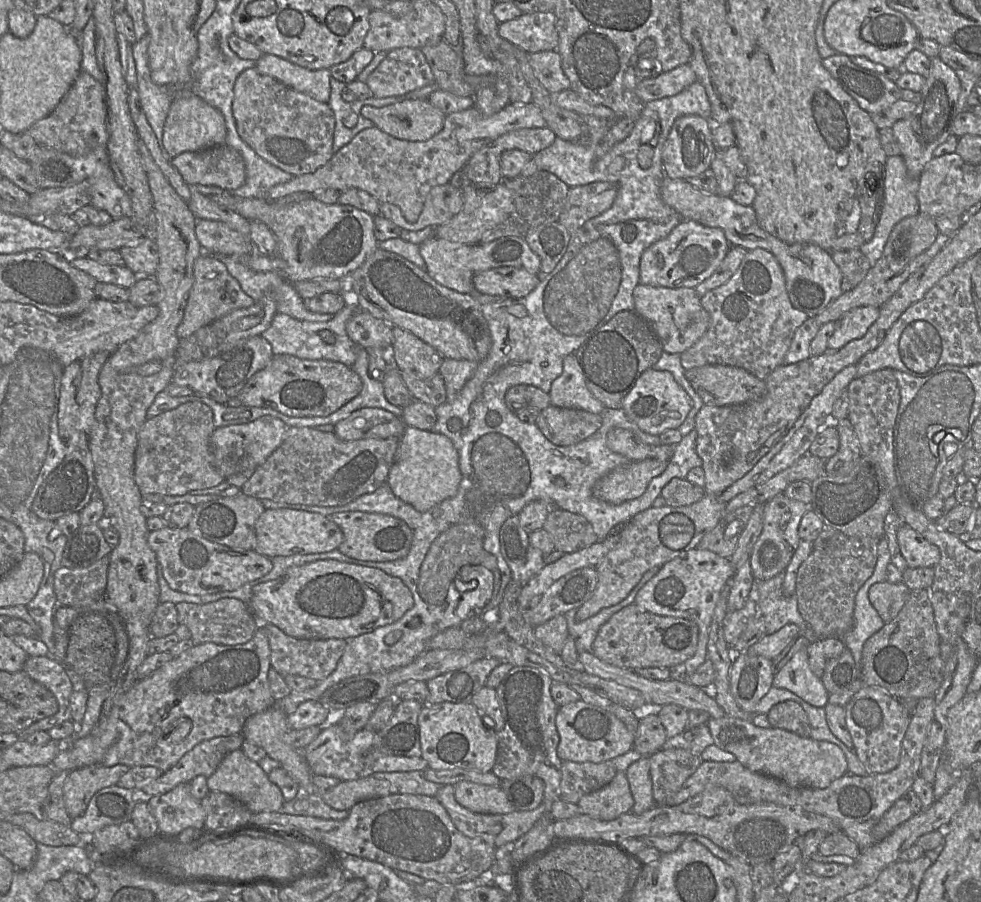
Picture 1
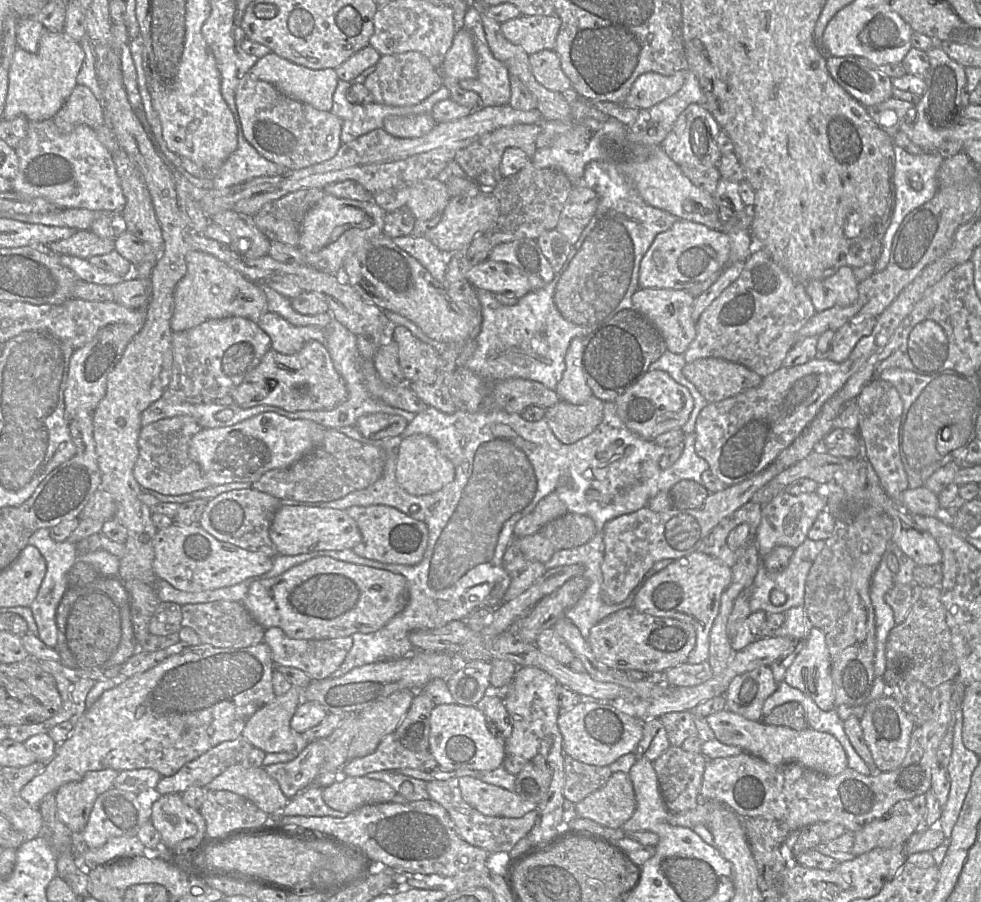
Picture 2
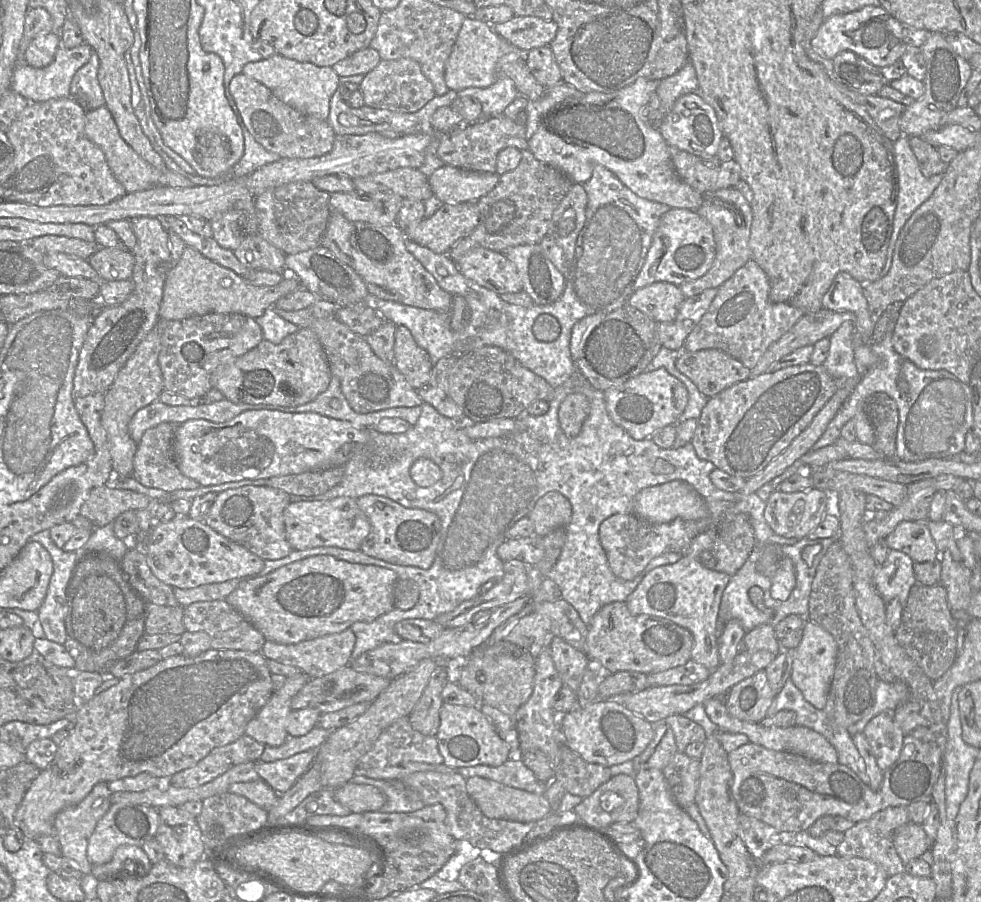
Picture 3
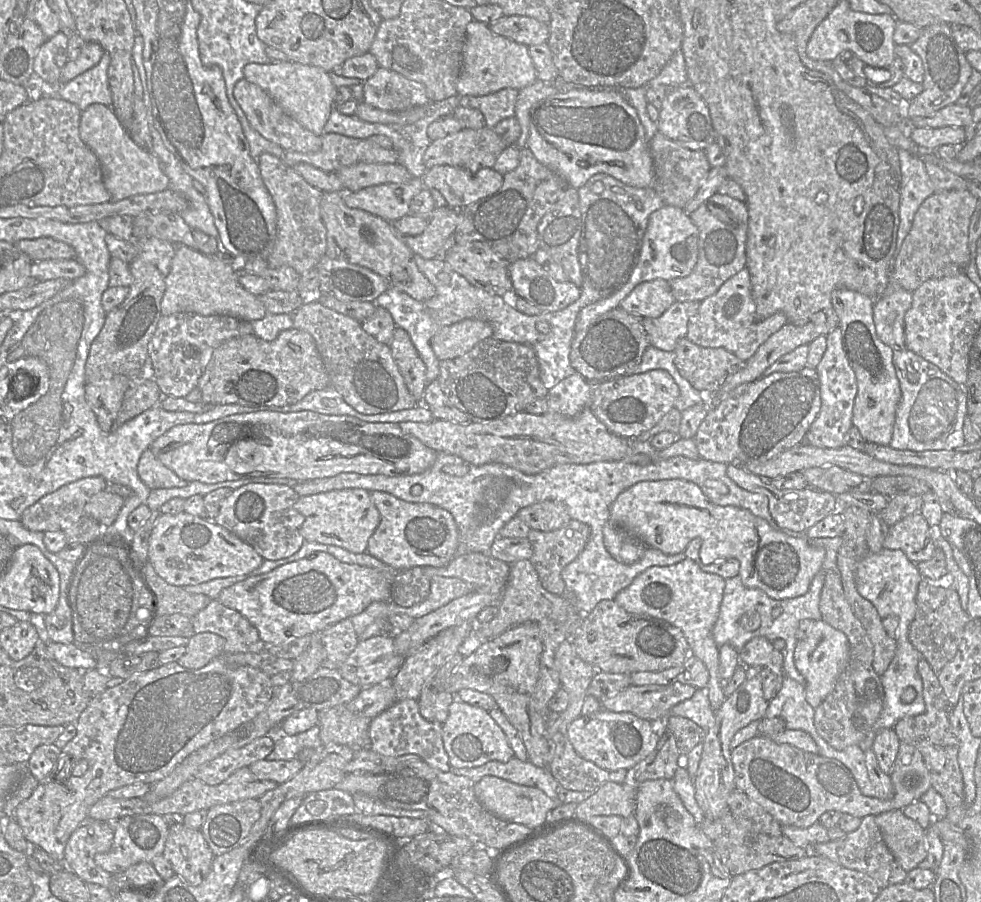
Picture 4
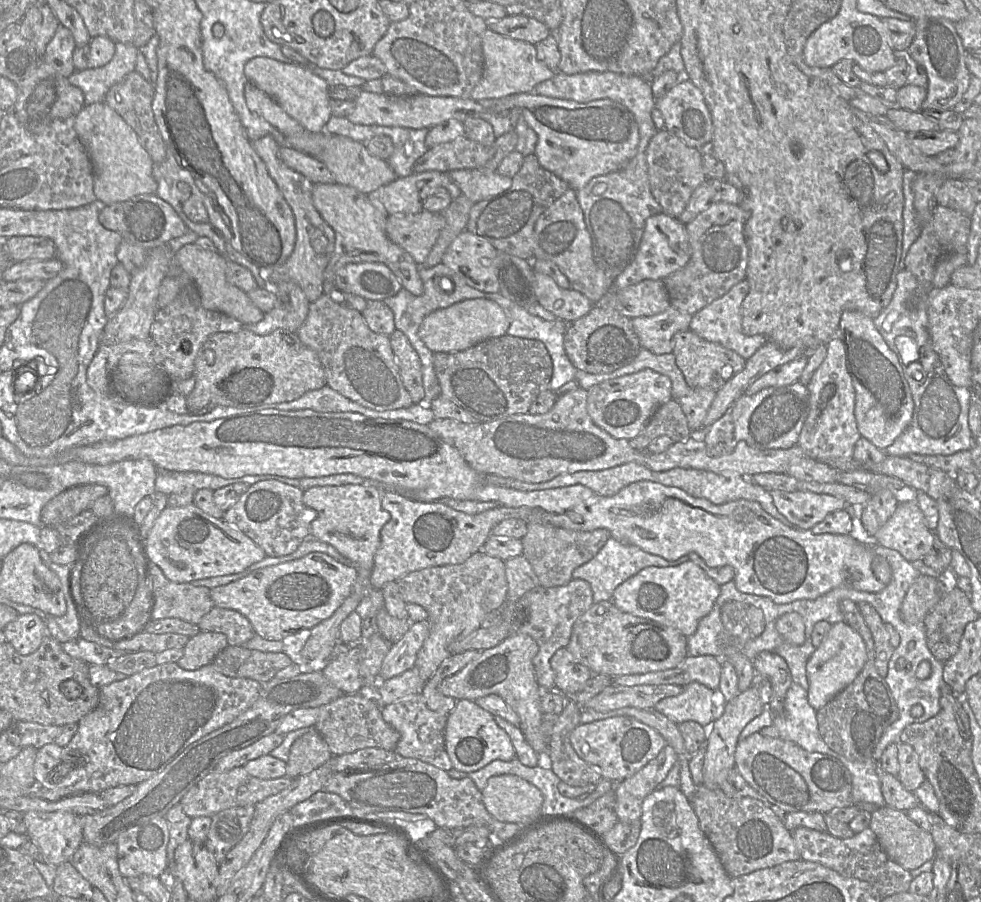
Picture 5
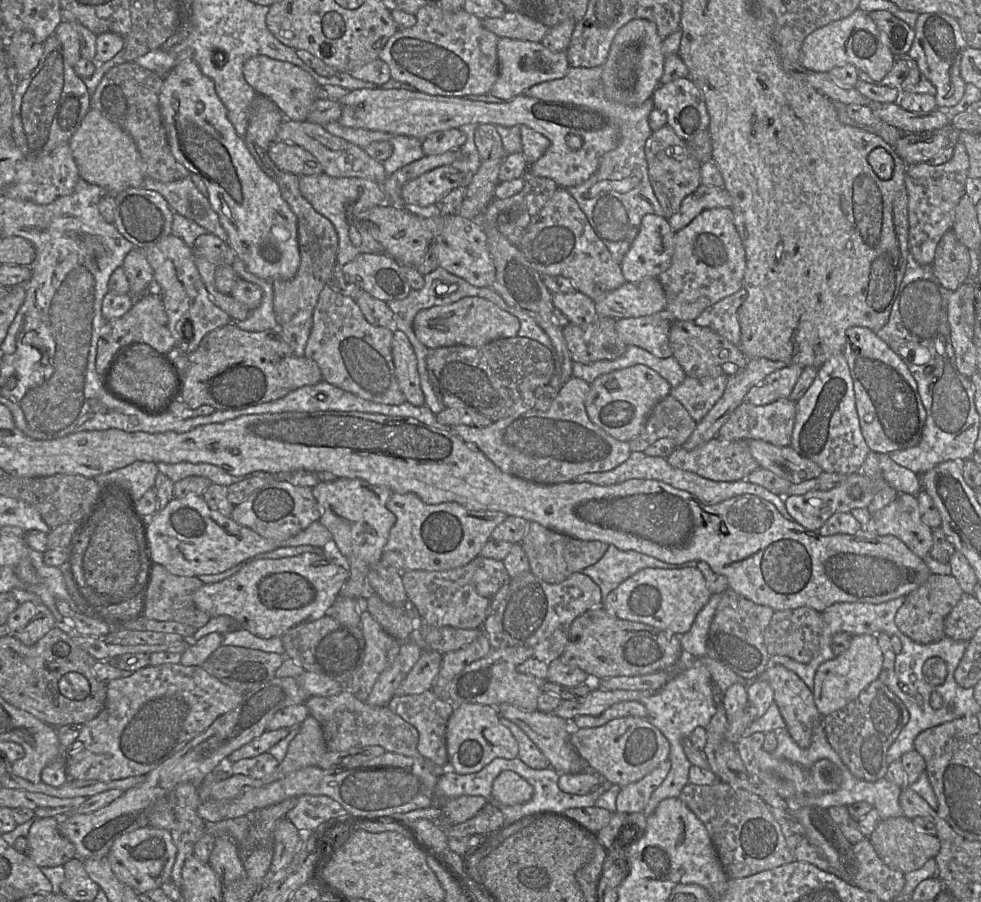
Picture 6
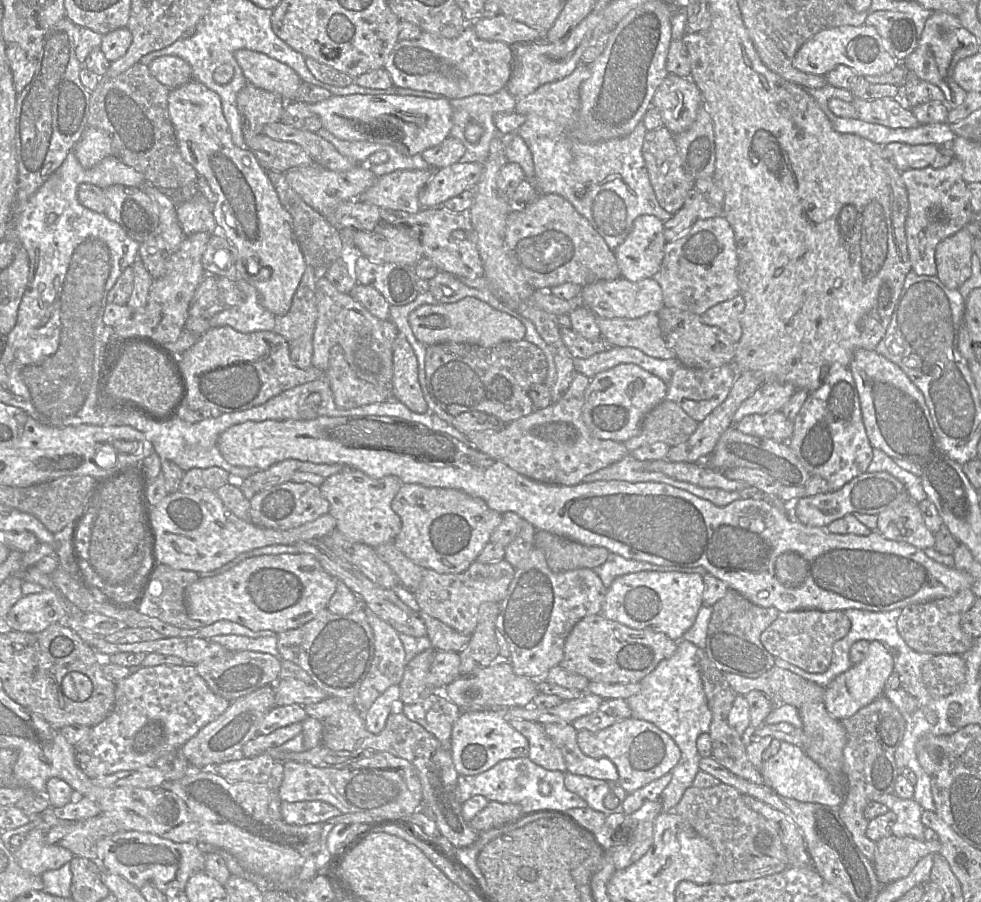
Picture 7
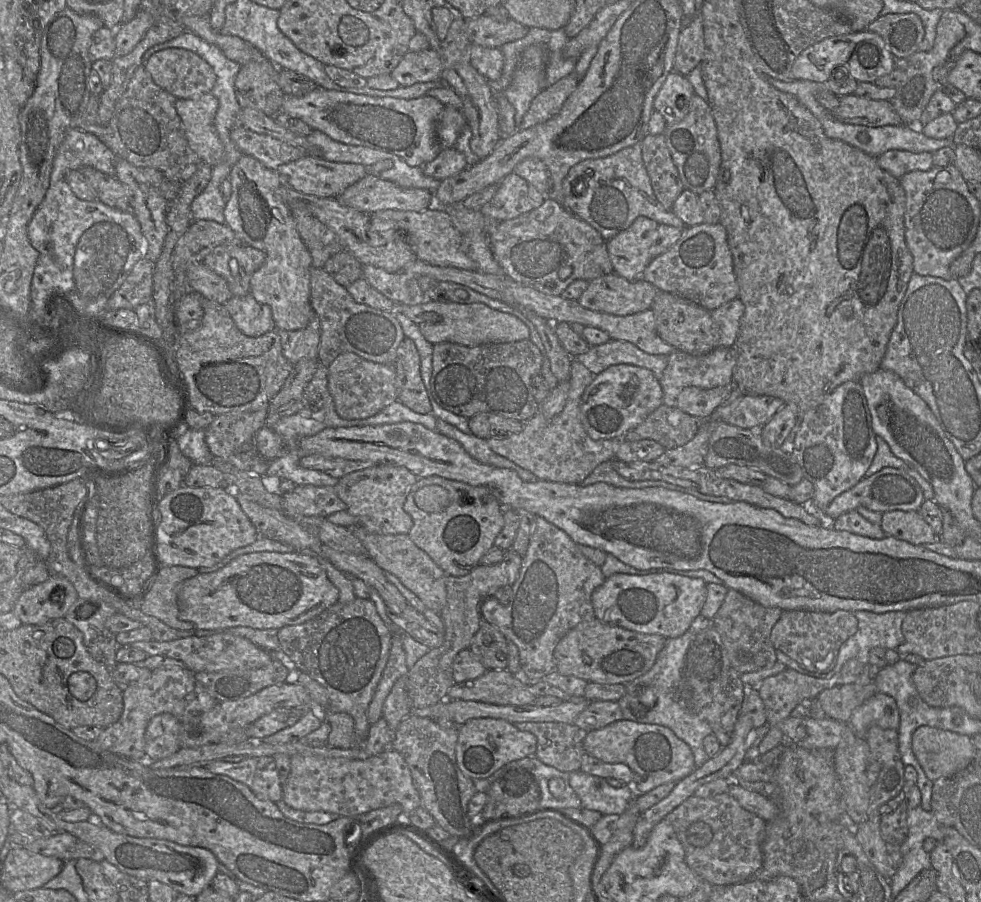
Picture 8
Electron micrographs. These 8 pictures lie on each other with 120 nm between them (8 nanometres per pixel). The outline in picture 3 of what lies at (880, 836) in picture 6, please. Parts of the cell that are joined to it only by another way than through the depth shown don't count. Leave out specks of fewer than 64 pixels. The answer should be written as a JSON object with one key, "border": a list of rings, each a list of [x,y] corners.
{"border":[[[911,821],[894,831],[893,842],[905,865],[914,859],[920,858],[927,850],[931,849],[933,844],[922,825]]]}

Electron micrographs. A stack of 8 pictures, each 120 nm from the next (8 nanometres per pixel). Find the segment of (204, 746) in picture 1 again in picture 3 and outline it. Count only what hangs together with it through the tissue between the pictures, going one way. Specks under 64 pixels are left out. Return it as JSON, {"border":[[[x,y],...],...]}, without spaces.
{"border":[[[244,734],[230,744],[214,748],[197,764],[164,782],[177,788],[195,788],[211,782],[236,765],[260,761],[264,749],[264,744]]]}

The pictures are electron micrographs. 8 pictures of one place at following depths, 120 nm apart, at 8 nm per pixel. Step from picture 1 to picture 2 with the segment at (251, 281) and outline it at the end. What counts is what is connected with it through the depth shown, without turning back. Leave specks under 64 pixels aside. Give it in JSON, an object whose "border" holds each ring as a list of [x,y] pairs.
{"border":[[[259,283],[267,298],[267,311],[279,314],[295,326],[318,326],[326,328],[332,318],[329,312],[317,315],[303,315],[296,312],[289,298],[278,293],[269,286]]]}

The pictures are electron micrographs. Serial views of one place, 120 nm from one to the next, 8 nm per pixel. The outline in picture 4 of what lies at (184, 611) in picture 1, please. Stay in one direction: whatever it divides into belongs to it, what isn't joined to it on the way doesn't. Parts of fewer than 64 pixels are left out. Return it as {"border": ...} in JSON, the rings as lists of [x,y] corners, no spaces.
{"border":[[[217,599],[211,602],[193,618],[195,633],[209,632],[224,638],[224,653],[259,653],[266,650],[266,643],[261,640],[258,630],[238,611],[221,604]]]}

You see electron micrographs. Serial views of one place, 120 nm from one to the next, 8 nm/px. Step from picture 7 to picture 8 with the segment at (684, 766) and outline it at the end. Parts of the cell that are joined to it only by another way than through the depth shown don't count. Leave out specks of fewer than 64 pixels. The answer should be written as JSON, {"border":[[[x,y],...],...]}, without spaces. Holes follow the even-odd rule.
{"border":[[[688,630],[677,638],[667,639],[652,668],[644,675],[624,684],[626,693],[618,703],[625,720],[657,724],[671,729],[679,739],[691,748],[695,766],[699,768],[709,759],[703,748],[703,739],[712,734],[712,729],[707,721],[689,712],[677,696],[677,689],[680,687],[683,678],[685,656],[694,636]],[[639,703],[642,703],[647,709],[644,715],[640,712],[643,710],[638,708]]]}

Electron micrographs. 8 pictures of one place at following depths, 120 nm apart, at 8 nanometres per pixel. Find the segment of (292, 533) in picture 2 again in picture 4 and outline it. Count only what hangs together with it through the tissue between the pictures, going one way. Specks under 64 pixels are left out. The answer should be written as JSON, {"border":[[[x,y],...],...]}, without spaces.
{"border":[[[342,489],[300,497],[294,508],[305,517],[301,534],[306,542],[335,545],[352,553],[364,553],[368,539],[380,522],[380,514],[364,489]]]}

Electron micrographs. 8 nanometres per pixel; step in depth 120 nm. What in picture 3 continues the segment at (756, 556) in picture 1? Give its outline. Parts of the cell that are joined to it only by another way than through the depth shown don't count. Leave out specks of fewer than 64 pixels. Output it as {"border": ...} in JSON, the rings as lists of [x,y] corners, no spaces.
{"border":[[[814,487],[793,493],[775,490],[766,501],[764,517],[777,535],[800,540],[819,525],[828,500],[829,492]]]}

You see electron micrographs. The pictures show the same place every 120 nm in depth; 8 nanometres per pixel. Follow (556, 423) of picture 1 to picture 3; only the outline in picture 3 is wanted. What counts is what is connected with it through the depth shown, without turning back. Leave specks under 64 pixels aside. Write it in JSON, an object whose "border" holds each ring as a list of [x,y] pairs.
{"border":[[[571,393],[563,399],[558,409],[558,421],[567,437],[573,438],[579,434],[589,409],[589,401],[582,393]]]}

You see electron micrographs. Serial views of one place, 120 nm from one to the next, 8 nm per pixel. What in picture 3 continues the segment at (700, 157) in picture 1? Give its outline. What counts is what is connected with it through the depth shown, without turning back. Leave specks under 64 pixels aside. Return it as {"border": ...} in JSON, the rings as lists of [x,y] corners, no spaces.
{"border":[[[699,92],[681,96],[671,111],[655,126],[668,146],[702,157],[716,156],[720,140],[724,137],[715,110],[705,102]]]}

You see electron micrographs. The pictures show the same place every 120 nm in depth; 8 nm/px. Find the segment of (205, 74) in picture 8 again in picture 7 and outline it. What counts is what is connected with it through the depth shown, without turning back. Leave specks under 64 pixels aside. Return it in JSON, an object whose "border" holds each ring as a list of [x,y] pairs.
{"border":[[[165,55],[148,66],[151,74],[169,89],[180,87],[194,79],[191,66],[182,58]]]}

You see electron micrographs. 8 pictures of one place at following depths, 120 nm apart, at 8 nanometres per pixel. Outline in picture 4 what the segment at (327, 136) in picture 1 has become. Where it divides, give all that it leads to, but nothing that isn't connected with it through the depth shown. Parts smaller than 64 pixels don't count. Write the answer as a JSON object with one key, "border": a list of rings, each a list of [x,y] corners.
{"border":[[[246,78],[239,80],[234,87],[234,97],[244,111],[250,125],[267,140],[279,145],[285,151],[317,152],[322,147],[322,135],[316,135],[303,127],[298,121],[289,116],[261,87],[248,81]]]}

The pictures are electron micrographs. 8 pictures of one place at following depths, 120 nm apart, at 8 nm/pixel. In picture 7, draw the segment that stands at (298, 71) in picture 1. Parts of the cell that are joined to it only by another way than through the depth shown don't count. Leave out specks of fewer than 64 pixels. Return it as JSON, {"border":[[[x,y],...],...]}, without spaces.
{"border":[[[239,49],[234,56],[247,82],[280,95],[286,102],[295,101],[302,80],[291,67],[248,49]]]}

